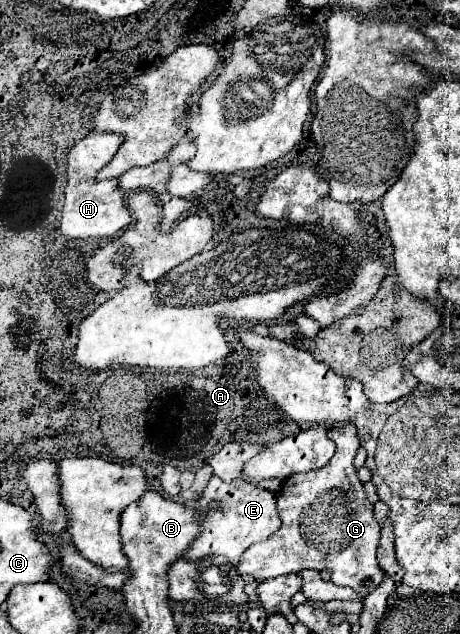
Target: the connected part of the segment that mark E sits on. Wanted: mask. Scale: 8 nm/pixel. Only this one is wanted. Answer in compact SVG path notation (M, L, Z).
M212 476L212 480L208 482L204 494L198 500L198 508L204 514L204 530L192 542L192 546L188 548L188 552L184 554L190 560L198 560L198 558L204 558L204 556L210 556L210 554L222 554L232 564L238 564L242 552L248 546L252 546L258 540L266 540L268 536L272 536L280 528L280 516L278 516L278 510L276 510L276 494L270 492L270 490L258 488L258 486L254 486L254 484L250 484L250 482L242 480L242 478L238 478L234 482L224 482L218 476Z

